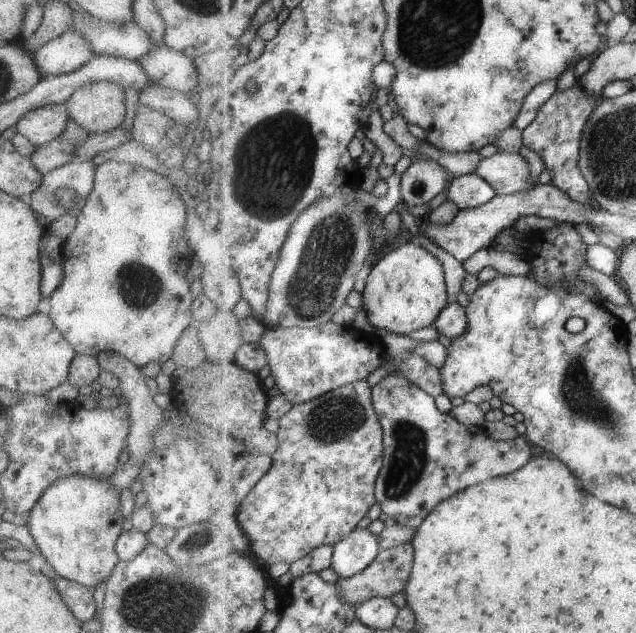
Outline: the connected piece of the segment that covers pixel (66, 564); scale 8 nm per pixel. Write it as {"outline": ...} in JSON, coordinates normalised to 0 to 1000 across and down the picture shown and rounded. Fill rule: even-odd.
{"outline":[[[112,750],[91,758],[75,768],[41,814],[41,831],[57,861],[55,875],[69,880],[72,889],[94,913],[138,932],[148,932],[151,924],[165,919],[187,888],[178,864],[182,850],[192,840],[190,826],[195,820],[187,815],[187,779],[171,768],[168,758],[153,758],[131,750]]]}

